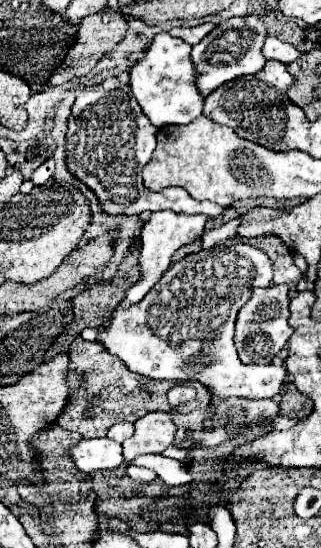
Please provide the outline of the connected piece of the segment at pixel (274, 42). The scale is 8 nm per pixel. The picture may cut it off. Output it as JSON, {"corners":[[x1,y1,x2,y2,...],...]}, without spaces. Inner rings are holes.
{"corners":[[268,37,264,43,264,57,276,59,282,63,292,63,292,61,298,61,302,57,302,53,294,45,284,43,278,37]]}

